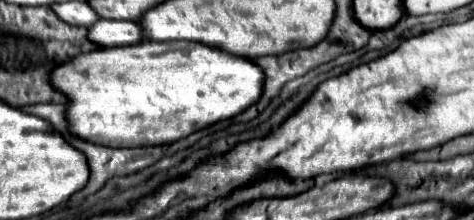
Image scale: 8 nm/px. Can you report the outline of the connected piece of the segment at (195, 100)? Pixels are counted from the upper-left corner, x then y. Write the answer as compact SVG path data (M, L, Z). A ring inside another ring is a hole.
M143 41L137 45L125 45L125 47L109 47L109 49L97 49L91 51L87 55L79 55L71 61L67 61L65 65L57 67L51 73L51 85L55 89L59 89L61 93L65 93L71 101L69 109L67 109L67 119L71 121L71 131L77 133L79 137L85 137L93 143L101 143L101 145L109 145L109 147L143 147L143 145L163 145L163 143L173 143L179 141L203 127L209 127L217 121L225 121L231 119L239 113L243 113L245 109L249 109L251 105L255 105L255 101L259 101L259 97L263 95L263 69L259 69L259 65L253 65L251 59L247 57L231 57L231 53L219 53L219 49L211 49L211 45L203 45L199 41L165 41L165 43L157 43L157 41Z

